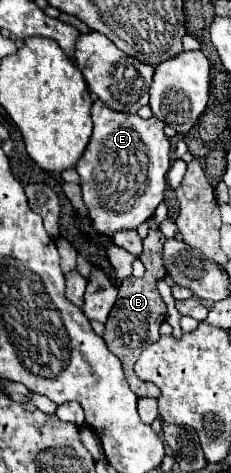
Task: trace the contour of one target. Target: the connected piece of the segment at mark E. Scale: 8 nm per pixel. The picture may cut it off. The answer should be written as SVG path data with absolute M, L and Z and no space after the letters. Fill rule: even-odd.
M100 100L92 104L92 122L94 132L82 160L76 162L76 172L80 174L80 190L82 200L86 204L88 216L92 218L92 226L98 234L112 238L118 230L136 230L142 222L150 220L156 206L164 200L164 192L168 190L166 174L170 170L170 140L164 134L164 122L158 118L144 120L138 114L124 114L106 108Z

